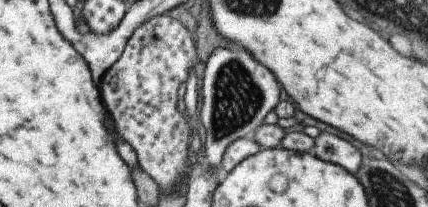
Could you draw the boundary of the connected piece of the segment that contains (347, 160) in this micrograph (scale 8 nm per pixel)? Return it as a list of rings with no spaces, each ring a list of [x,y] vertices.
[[[319,132],[313,138],[312,152],[312,156],[341,166],[352,174],[361,165],[362,153],[359,146],[328,132]]]

